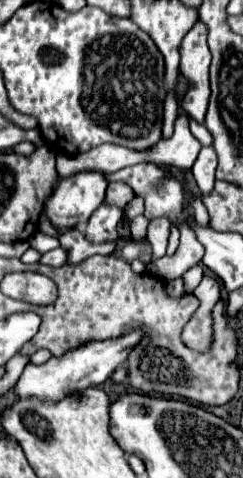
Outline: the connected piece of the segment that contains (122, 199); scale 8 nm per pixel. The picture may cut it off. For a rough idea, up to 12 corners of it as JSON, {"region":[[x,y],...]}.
{"region":[[110,183],[106,203],[124,207],[134,197],[126,183]]}

